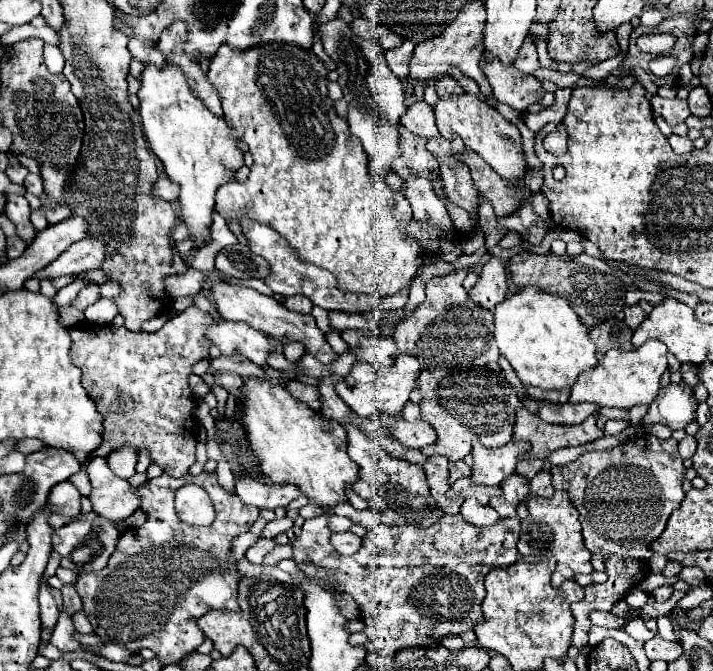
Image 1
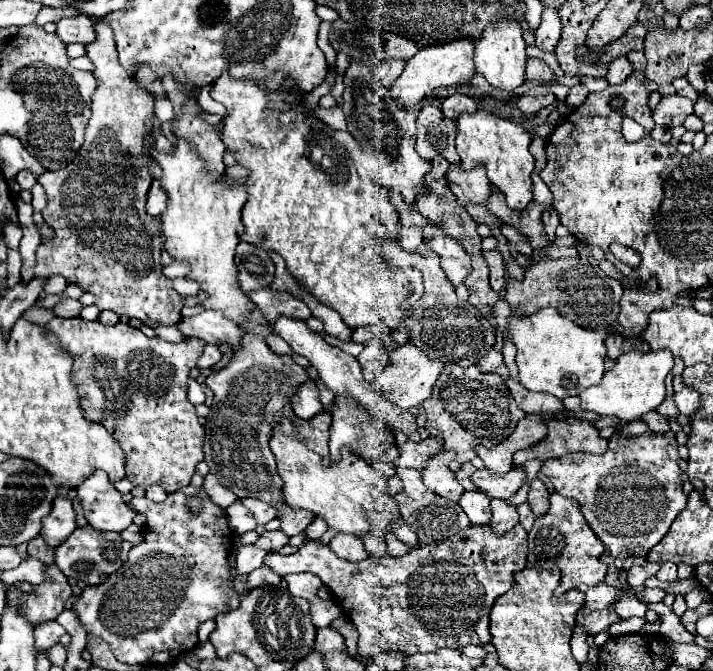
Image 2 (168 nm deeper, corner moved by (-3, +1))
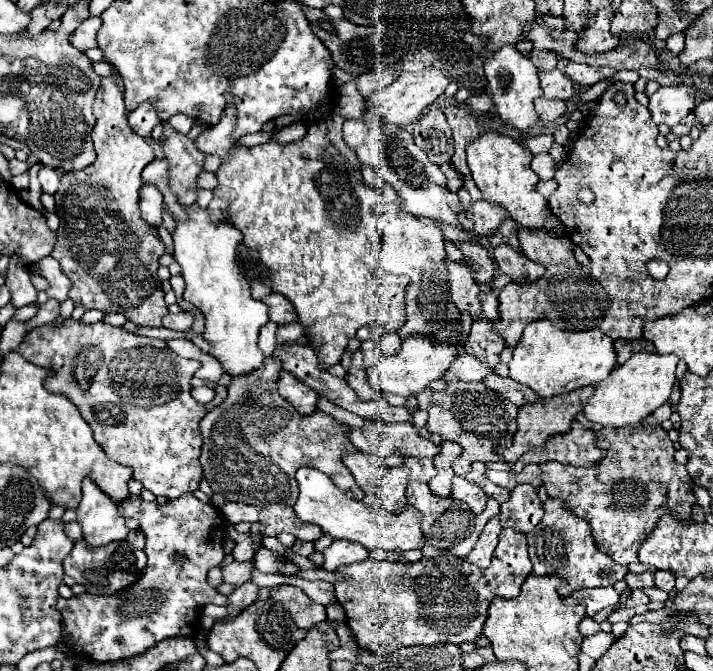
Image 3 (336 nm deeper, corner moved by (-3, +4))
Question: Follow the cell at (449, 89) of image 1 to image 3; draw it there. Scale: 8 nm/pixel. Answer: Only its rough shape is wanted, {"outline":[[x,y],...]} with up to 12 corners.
{"outline":[[446,106],[454,136],[452,166],[470,174],[466,144],[478,138],[478,120],[470,108]]}

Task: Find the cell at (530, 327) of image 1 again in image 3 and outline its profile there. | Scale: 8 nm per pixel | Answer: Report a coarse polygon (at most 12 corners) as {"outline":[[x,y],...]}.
{"outline":[[524,328],[510,378],[542,398],[602,382],[616,366],[598,328]]}

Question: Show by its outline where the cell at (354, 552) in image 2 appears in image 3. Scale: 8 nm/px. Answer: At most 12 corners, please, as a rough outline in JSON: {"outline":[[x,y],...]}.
{"outline":[[332,540],[324,550],[324,568],[362,562],[368,550],[356,542]]}

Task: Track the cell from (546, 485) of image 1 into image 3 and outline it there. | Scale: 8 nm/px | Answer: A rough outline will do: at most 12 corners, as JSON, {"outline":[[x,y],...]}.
{"outline":[[532,484],[500,504],[502,526],[530,532],[544,508]]}

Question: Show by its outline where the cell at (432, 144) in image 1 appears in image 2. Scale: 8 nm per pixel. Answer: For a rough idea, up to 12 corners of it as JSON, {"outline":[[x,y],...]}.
{"outline":[[450,165],[448,181],[462,207],[492,195],[484,167]]}

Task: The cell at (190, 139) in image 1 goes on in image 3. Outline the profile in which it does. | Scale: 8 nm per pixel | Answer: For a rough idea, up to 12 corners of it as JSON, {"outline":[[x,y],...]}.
{"outline":[[174,218],[184,300],[230,376],[260,368],[268,306],[236,264],[242,232]]}

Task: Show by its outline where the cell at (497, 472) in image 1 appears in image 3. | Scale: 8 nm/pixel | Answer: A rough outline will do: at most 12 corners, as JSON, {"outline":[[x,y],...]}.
{"outline":[[594,388],[538,400],[518,412],[512,446],[514,464],[550,436],[568,432]]}

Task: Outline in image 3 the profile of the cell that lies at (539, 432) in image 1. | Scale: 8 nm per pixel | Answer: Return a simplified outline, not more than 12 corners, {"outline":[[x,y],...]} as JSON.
{"outline":[[572,422],[572,430],[552,436],[518,462],[558,460],[594,466],[606,456],[596,432]]}

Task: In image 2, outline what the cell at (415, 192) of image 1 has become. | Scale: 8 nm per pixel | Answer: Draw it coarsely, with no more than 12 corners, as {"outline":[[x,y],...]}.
{"outline":[[434,223],[422,229],[440,257],[448,281],[464,283],[472,271],[468,253]]}

